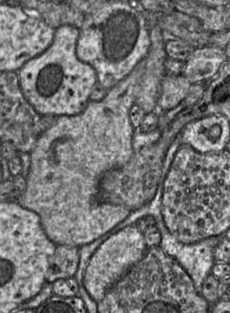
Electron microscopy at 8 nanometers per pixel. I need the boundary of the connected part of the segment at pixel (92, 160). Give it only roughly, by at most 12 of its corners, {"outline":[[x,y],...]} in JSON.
{"outline":[[145,58],[30,152],[20,204],[80,247],[132,211],[98,199],[133,156]]}

